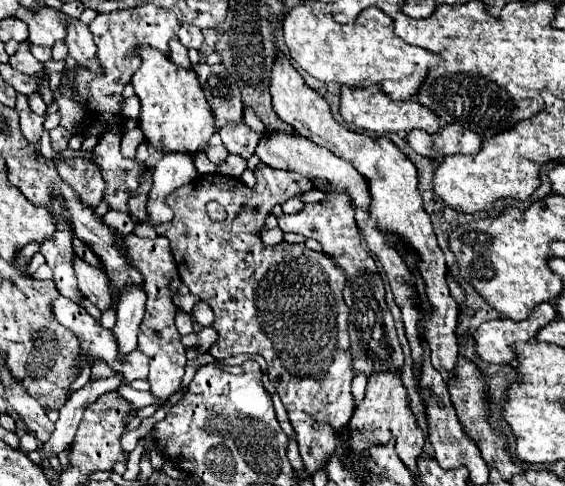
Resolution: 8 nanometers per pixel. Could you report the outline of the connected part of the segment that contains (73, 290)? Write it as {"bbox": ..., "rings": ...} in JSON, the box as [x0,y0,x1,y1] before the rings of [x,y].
{"bbox":[40,221,84,303],"rings":[[[66,221],[56,223],[56,233],[42,243],[40,253],[44,255],[46,263],[54,271],[54,283],[60,295],[74,303],[82,303],[84,295],[80,293],[76,273],[74,273],[74,251],[72,251],[72,229]]]}

